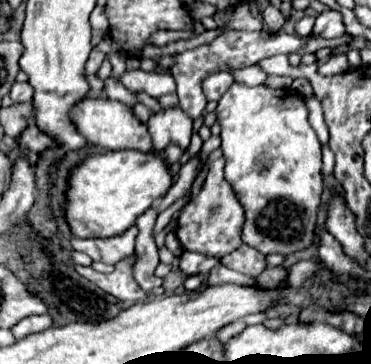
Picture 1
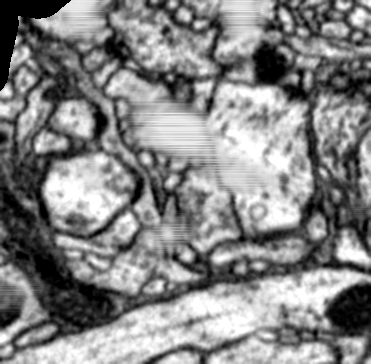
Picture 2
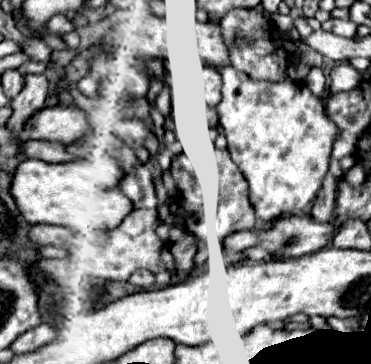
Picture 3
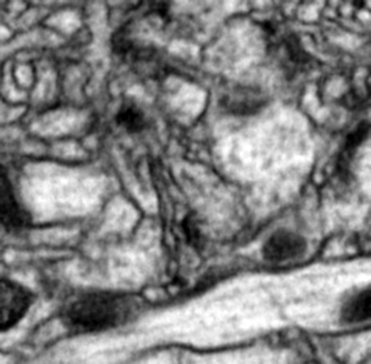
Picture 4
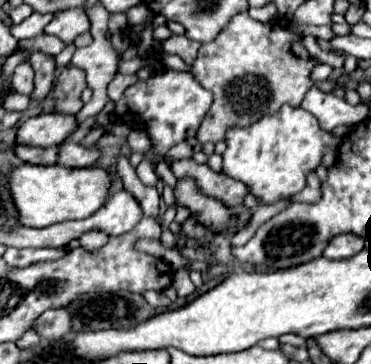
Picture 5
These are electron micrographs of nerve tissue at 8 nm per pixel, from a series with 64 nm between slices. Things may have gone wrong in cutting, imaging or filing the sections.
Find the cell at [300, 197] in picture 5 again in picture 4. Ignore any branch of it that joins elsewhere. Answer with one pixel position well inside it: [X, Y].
[306, 207]

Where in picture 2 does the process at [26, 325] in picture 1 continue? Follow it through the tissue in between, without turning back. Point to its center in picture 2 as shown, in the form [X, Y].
[37, 335]

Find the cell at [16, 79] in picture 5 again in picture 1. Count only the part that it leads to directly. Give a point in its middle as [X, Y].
[21, 92]

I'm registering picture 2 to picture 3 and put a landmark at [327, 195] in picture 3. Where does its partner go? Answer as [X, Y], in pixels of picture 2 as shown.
[314, 206]

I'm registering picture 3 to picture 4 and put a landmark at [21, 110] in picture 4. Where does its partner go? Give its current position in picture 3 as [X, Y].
[5, 115]

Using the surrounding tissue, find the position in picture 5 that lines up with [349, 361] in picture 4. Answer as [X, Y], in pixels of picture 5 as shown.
[346, 359]

